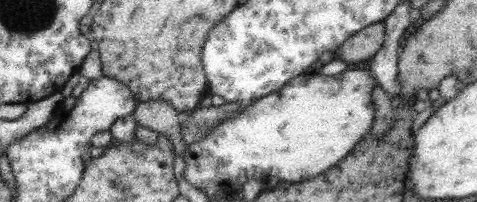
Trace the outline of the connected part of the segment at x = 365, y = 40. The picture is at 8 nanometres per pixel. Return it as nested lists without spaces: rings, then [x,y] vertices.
[[[378,22],[356,32],[333,52],[344,62],[361,62],[372,58],[382,47],[386,35],[386,25]]]

